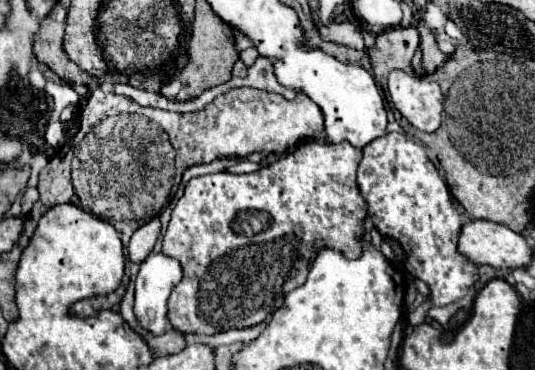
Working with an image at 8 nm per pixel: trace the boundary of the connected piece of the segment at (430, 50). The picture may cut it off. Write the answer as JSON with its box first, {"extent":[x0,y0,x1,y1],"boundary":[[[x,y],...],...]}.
{"extent":[415,20,447,73],"boundary":[[[424,20],[418,21],[415,27],[418,28],[420,35],[422,63],[428,73],[434,72],[445,62],[447,56],[440,51],[434,33],[424,24]]]}

